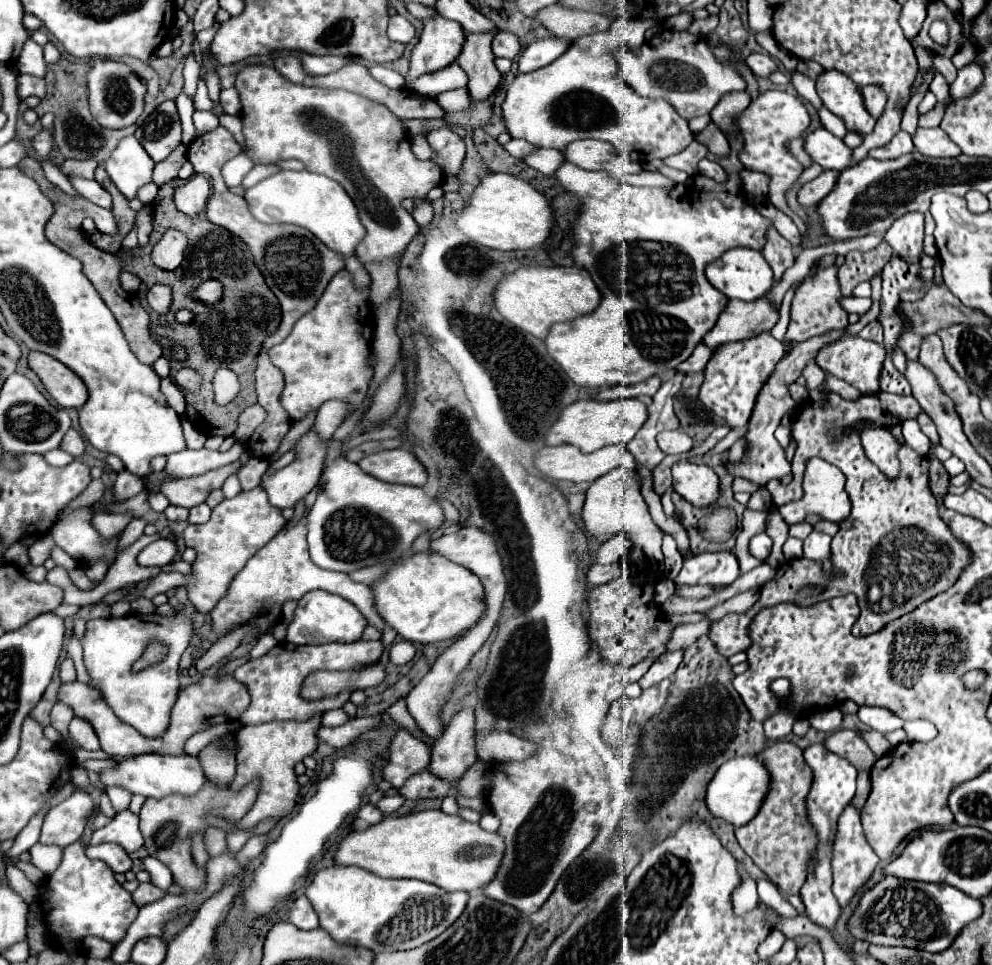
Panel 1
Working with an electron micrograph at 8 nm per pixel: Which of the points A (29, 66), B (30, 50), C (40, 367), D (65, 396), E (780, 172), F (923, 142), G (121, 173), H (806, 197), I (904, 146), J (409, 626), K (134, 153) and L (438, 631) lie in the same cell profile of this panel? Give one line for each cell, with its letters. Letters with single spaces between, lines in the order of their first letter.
A B
C D
E
F
G K
H
I
J L

